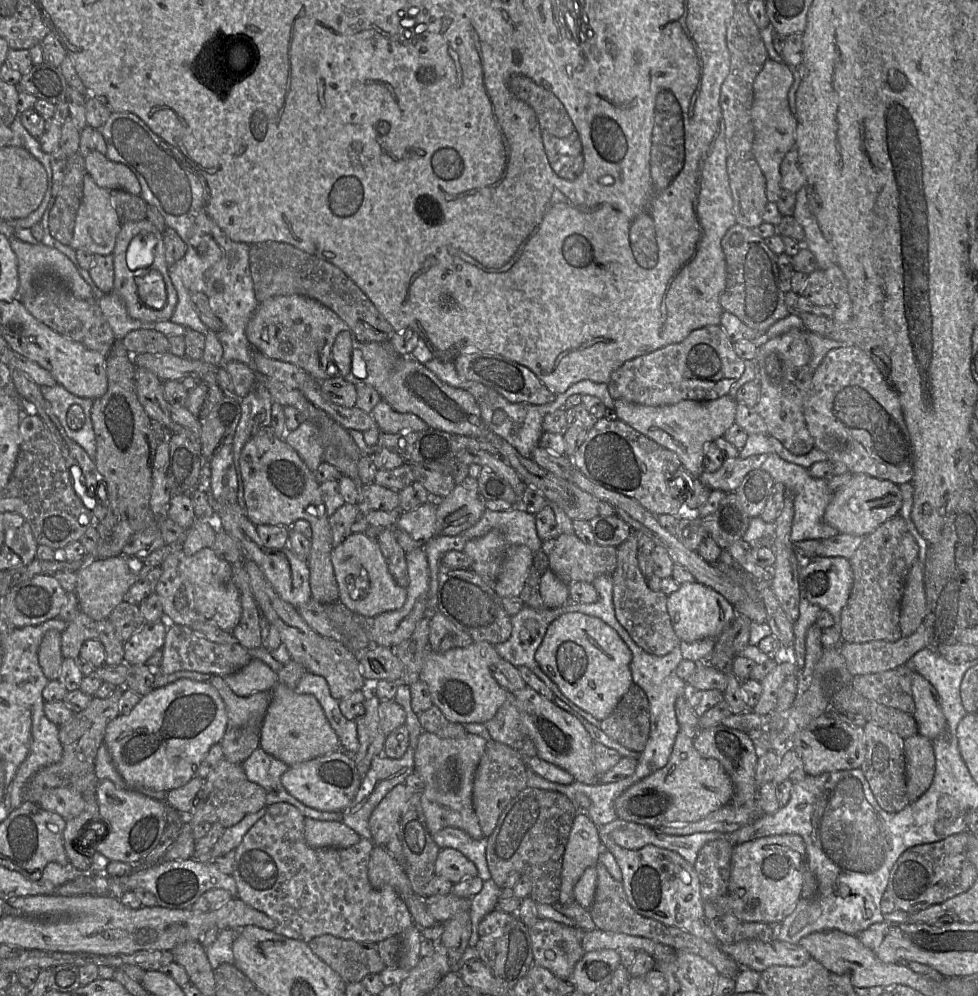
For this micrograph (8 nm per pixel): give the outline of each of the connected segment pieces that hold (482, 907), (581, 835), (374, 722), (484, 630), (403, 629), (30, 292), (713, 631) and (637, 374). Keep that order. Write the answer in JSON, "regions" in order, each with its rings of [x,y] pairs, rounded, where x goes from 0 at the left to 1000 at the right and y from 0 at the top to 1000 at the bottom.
{"regions":[[[[500,883],[494,886],[492,895],[482,902],[480,917],[483,926],[483,939],[480,950],[486,951],[488,948],[491,942],[489,930],[492,924],[507,912],[511,897],[512,892],[503,883]]],[[[591,815],[576,859],[572,908],[589,907],[587,891],[597,874],[610,867],[615,854],[612,831],[598,815]]],[[[380,695],[373,704],[373,715],[364,723],[366,754],[360,758],[365,774],[370,782],[373,780],[379,764],[392,757],[395,738],[389,730],[388,707],[390,703]]],[[[451,565],[447,613],[468,632],[479,636],[485,645],[497,644],[507,648],[518,644],[524,636],[522,618],[516,613],[513,600],[482,571],[460,571]]],[[[428,549],[414,556],[418,585],[416,601],[409,612],[395,614],[385,619],[375,621],[375,635],[382,648],[404,651],[418,642],[427,626],[438,616],[439,567],[434,549]]],[[[9,238],[10,246],[16,255],[18,262],[18,300],[32,301],[37,295],[37,282],[44,275],[52,275],[58,278],[80,300],[97,300],[92,286],[83,278],[73,261],[55,248],[48,247],[42,243],[32,245],[21,242],[17,238]]],[[[713,583],[701,584],[694,587],[694,590],[682,598],[682,614],[685,619],[686,628],[695,644],[711,645],[721,641],[732,642],[738,634],[751,622],[754,615],[738,597]]],[[[737,326],[722,327],[708,332],[695,344],[682,346],[664,355],[650,358],[639,363],[630,370],[624,379],[622,392],[625,399],[660,408],[680,408],[691,406],[698,402],[726,403],[745,396],[747,388],[761,374],[761,362],[751,351],[751,344]]]]}

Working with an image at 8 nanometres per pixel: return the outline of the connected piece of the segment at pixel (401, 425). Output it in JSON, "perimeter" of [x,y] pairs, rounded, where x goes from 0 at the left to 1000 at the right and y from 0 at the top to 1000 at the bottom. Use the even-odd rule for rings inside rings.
{"perimeter":[[[392,401],[378,416],[391,435],[405,436],[415,433],[433,433],[439,430],[429,419],[420,415],[406,414]]]}

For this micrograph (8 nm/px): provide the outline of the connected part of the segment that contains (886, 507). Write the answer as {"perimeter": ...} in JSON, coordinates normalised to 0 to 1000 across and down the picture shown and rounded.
{"perimeter":[[[874,476],[863,489],[852,496],[852,499],[844,511],[843,523],[856,531],[858,535],[885,539],[902,525],[919,516],[921,508],[922,496],[918,487],[885,476]]]}

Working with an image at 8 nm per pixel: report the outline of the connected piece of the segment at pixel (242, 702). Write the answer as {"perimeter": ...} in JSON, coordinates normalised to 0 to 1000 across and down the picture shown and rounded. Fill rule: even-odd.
{"perimeter":[[[220,678],[213,685],[223,694],[230,707],[233,730],[247,729],[254,723],[267,723],[269,726],[278,703],[278,695],[264,695],[247,700],[233,690],[229,680]]]}

